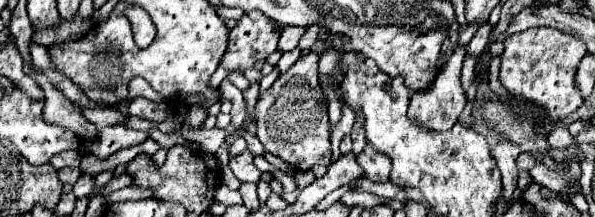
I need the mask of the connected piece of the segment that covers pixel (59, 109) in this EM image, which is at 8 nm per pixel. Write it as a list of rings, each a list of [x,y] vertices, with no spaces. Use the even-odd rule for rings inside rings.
[[[34,74],[32,76],[38,86],[44,90],[46,94],[46,102],[44,102],[44,118],[48,124],[56,124],[56,126],[62,126],[62,128],[68,128],[72,130],[74,134],[86,138],[86,140],[94,140],[98,130],[94,124],[90,124],[84,114],[82,114],[82,108],[68,100],[60,90],[56,90],[44,74]]]

